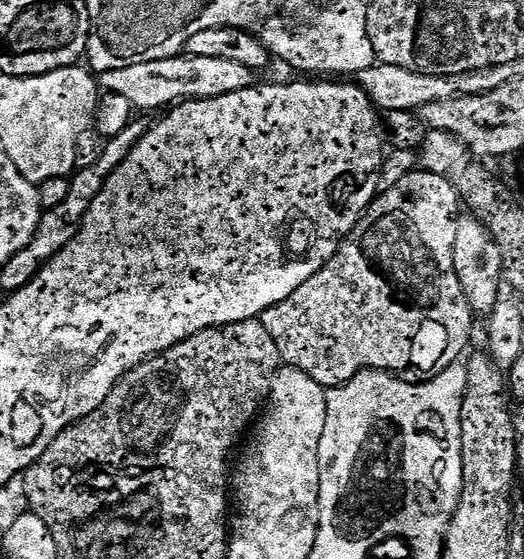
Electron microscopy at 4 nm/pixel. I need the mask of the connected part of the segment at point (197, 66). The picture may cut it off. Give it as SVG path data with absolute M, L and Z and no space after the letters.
M187 54L177 58L129 64L125 68L116 70L104 70L98 75L97 82L106 93L126 98L136 111L159 109L162 111L184 100L216 98L225 96L229 92L248 89L252 85L251 77L253 71L237 60Z

